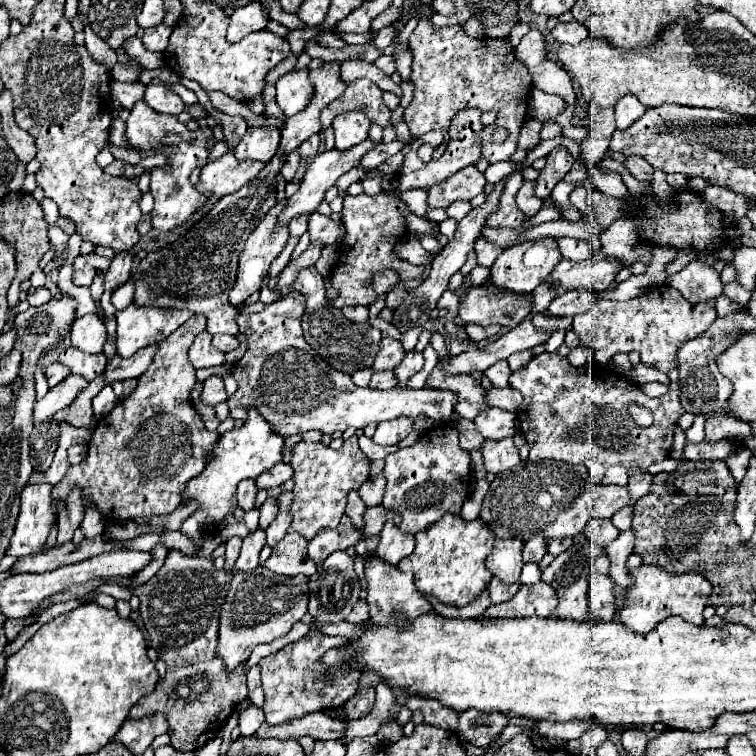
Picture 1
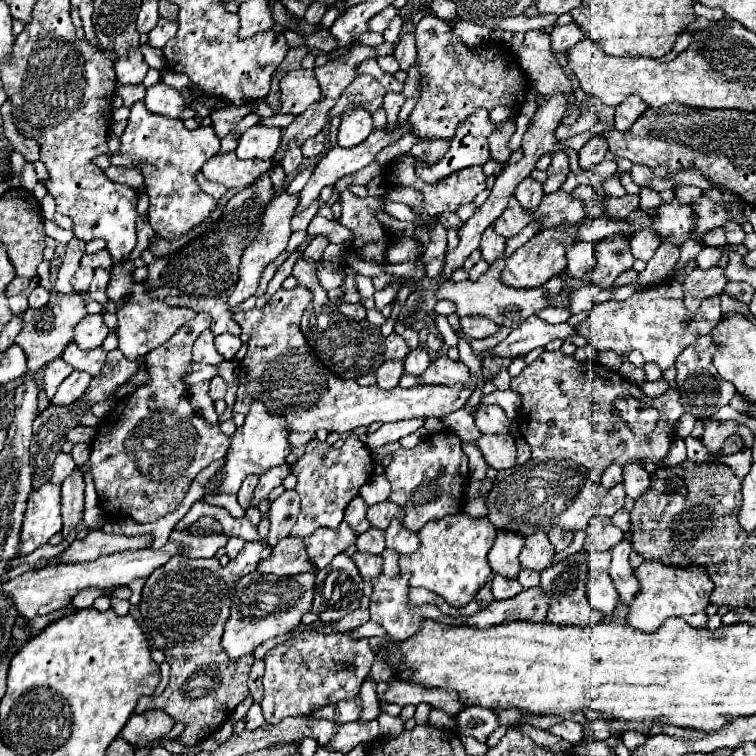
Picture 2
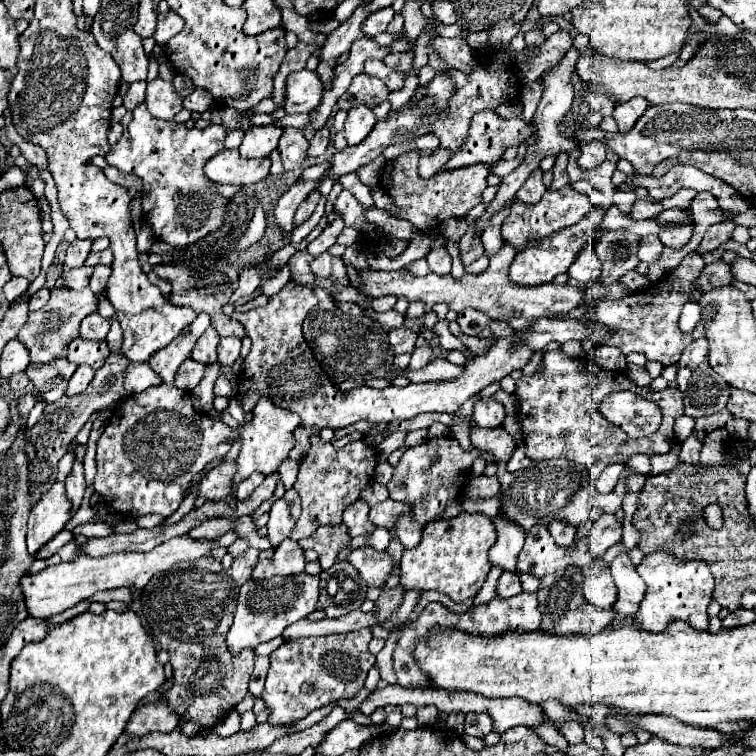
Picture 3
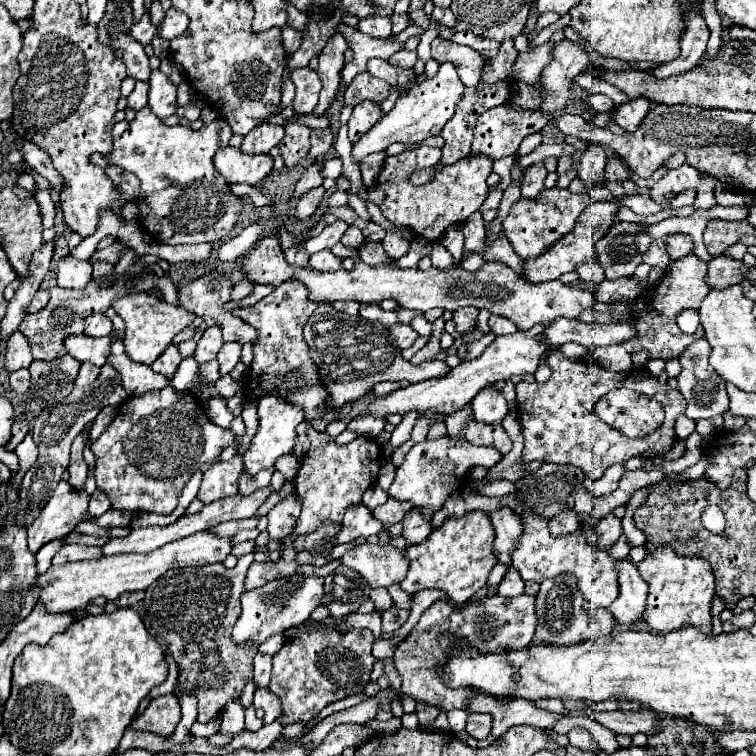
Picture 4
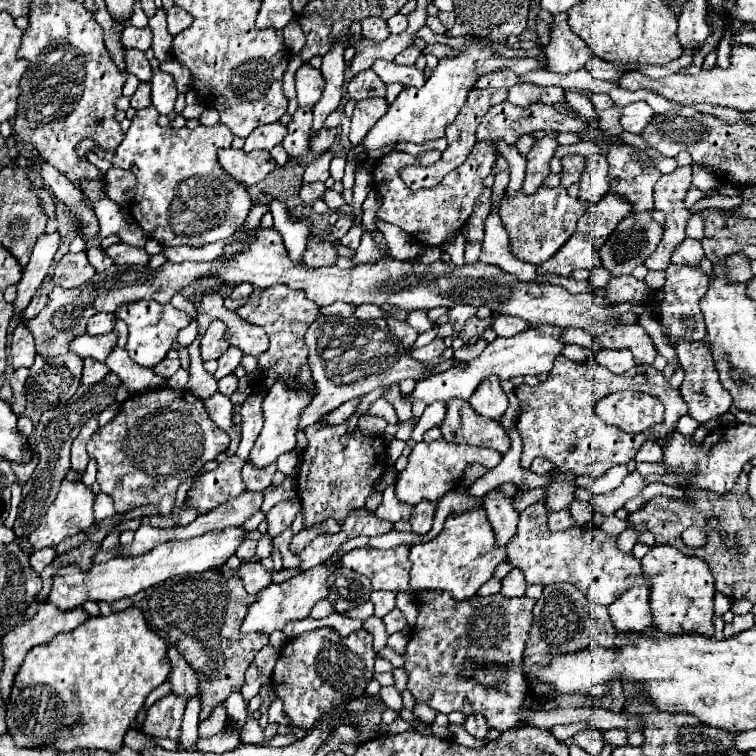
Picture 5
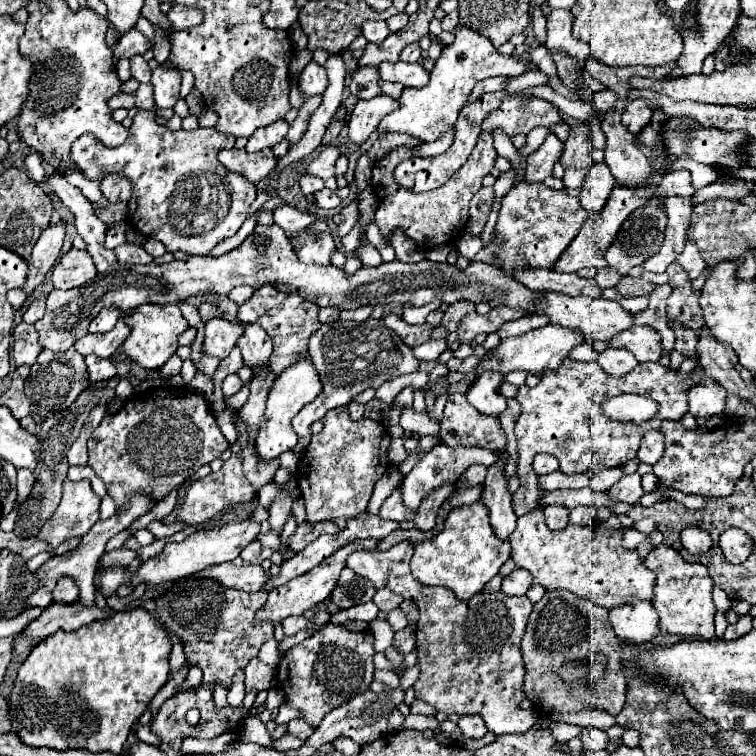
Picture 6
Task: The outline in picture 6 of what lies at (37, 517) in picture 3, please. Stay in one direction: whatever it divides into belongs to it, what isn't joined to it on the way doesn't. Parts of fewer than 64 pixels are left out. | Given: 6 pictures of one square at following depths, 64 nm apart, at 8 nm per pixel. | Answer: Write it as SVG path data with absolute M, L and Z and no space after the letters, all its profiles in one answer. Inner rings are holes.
M64 480L62 500L36 538L44 540L50 548L56 548L72 536L84 536L92 524L98 522L98 504L100 498L92 492L90 480Z

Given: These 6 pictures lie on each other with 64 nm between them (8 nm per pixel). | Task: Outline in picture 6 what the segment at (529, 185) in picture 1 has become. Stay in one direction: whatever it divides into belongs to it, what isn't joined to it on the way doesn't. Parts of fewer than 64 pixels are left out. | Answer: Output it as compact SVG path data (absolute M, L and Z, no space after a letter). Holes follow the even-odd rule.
M550 132L546 136L544 144L526 158L526 176L524 176L526 182L534 184L534 182L542 182L546 176L550 176L552 166L562 156L562 148L564 148L564 144Z

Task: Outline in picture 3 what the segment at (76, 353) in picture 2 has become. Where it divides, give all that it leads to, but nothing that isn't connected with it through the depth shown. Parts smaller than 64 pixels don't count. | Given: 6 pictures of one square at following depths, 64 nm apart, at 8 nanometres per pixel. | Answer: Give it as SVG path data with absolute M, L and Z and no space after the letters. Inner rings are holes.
M72 340L68 344L68 354L66 358L72 360L72 364L80 366L80 364L88 364L90 368L98 370L104 366L104 360L108 358L110 348L106 342L86 342L86 340Z

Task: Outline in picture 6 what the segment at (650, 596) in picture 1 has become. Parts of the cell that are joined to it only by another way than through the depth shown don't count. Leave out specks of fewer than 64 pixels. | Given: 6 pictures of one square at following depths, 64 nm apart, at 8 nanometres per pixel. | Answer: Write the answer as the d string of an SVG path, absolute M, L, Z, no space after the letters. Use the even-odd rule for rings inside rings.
M660 544L644 558L644 566L656 574L652 606L656 608L662 632L692 636L692 638L714 638L714 602L712 602L712 578L708 568L700 562L686 562L680 552Z

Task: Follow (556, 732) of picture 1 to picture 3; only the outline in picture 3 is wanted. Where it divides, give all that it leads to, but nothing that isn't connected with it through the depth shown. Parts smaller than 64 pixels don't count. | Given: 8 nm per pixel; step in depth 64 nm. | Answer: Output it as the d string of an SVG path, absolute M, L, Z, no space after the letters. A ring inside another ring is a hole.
M566 722L558 728L558 732L568 740L568 744L584 742L584 728L580 722Z

